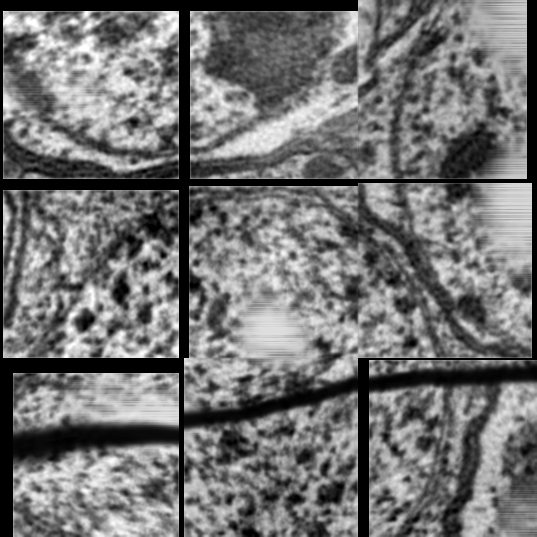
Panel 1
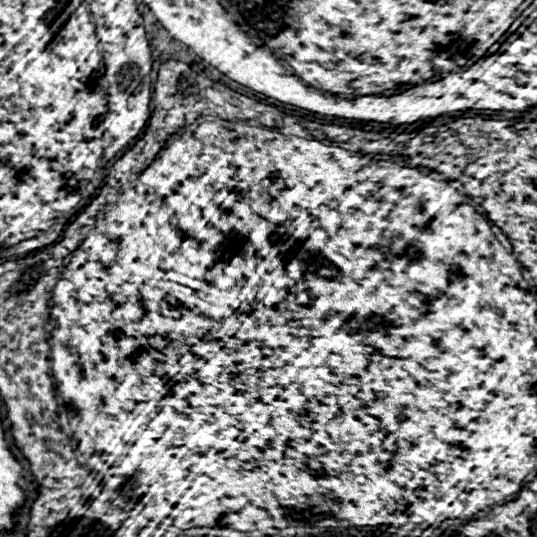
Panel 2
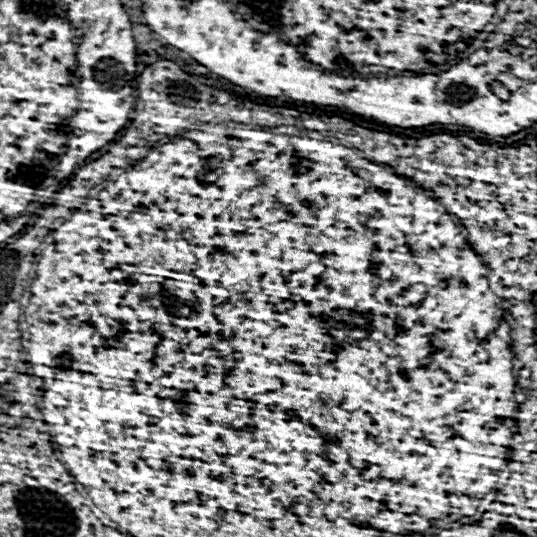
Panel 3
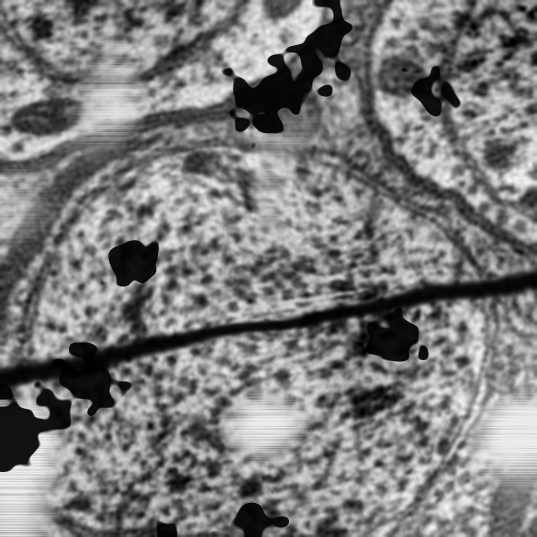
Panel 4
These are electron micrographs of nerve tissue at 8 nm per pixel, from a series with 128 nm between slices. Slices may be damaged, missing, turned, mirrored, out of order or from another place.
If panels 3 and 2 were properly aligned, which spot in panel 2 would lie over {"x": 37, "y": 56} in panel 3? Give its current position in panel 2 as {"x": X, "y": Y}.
{"x": 62, "y": 66}

